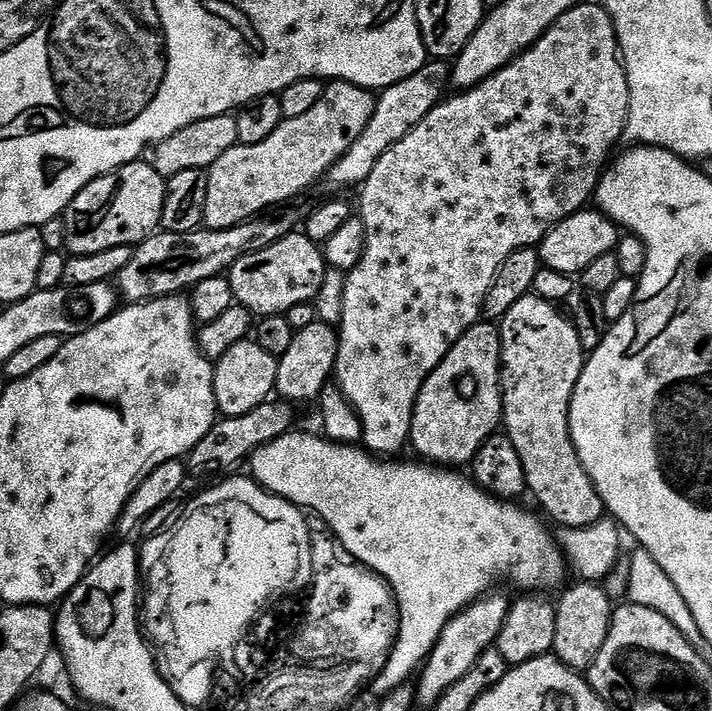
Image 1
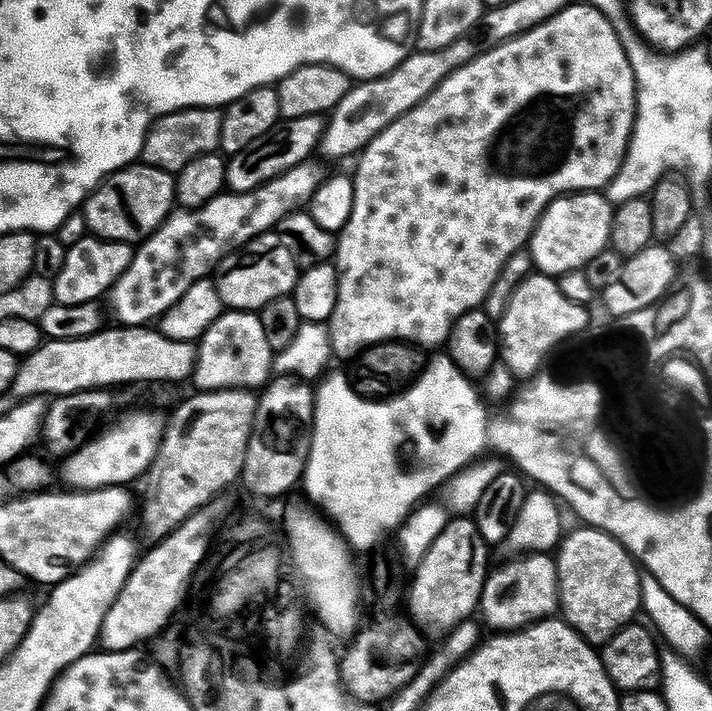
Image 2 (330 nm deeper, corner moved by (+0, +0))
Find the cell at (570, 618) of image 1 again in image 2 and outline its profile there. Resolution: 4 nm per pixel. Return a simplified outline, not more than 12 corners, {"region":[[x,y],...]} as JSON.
{"region":[[609,532],[559,545],[560,608],[589,644],[641,615],[641,565]]}

